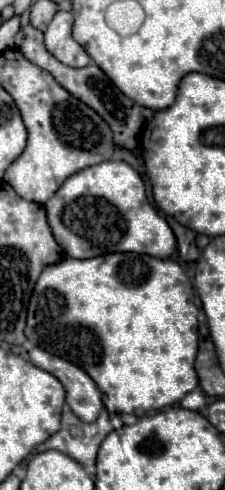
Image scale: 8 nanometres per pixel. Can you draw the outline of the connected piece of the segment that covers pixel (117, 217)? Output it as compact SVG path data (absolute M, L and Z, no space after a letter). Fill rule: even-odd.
M107 160L69 176L63 182L61 190L57 190L53 198L49 198L49 202L45 204L45 210L47 210L47 220L57 244L63 248L65 256L71 256L71 258L93 258L93 256L111 254L111 252L137 252L137 254L149 254L155 258L169 258L177 244L175 234L169 228L167 220L159 216L159 212L147 200L145 182L141 180L139 172L133 170L123 160Z

